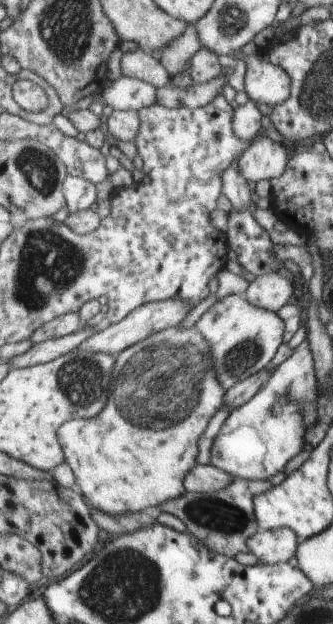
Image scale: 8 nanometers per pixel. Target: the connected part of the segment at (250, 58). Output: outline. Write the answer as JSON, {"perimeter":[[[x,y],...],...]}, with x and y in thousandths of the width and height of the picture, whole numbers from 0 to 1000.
{"perimeter":[[[721,80],[709,91],[739,101],[736,141],[748,159],[805,170],[841,170],[871,157],[874,127],[856,111],[811,96],[772,91],[757,80]]]}

